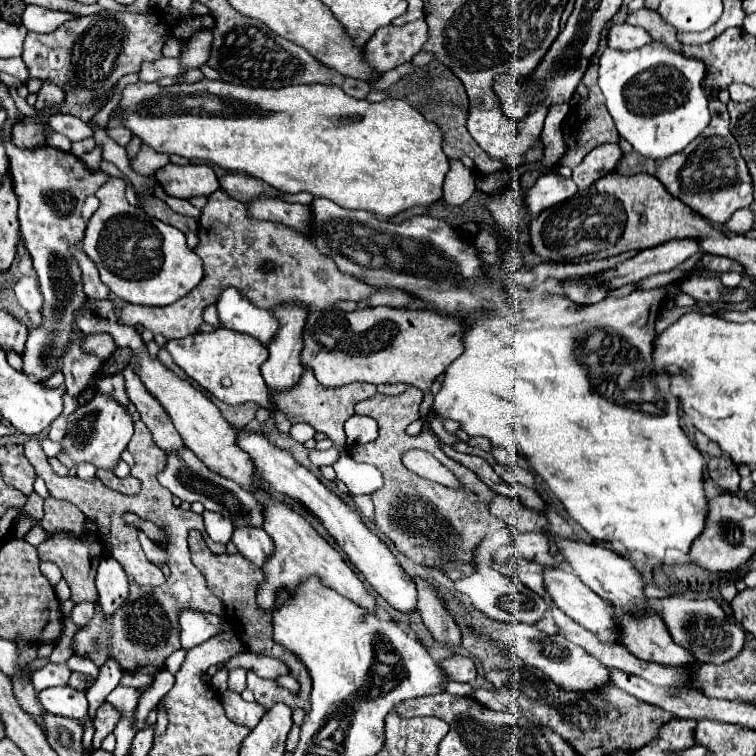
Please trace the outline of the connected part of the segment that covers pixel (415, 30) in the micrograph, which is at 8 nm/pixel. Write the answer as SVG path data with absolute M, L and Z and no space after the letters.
M422 18L404 26L384 26L366 44L366 60L378 72L388 72L400 62L410 62L428 38L428 25Z

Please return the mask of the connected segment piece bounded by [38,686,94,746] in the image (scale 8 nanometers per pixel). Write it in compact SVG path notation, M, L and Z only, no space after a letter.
M54 686L54 688L42 690L38 694L38 700L46 708L46 712L78 720L84 728L84 740L88 742L88 746L92 744L94 722L90 720L90 714L88 714L86 692L74 690L70 686Z

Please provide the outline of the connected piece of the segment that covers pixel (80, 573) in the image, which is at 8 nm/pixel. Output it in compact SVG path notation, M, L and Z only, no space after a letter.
M86 536L84 540L70 540L70 538L52 538L52 540L46 540L38 546L38 558L40 560L50 560L54 564L60 566L62 570L62 578L66 580L66 584L70 586L72 593L72 601L75 604L81 602L96 602L96 570L98 570L98 564L100 564L100 554L98 552L104 552L104 546L100 544L100 540L96 536Z

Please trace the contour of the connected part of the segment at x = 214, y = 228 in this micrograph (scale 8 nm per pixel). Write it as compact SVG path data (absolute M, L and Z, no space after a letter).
M216 190L214 194L208 196L208 204L202 208L202 216L198 220L198 246L196 254L204 260L204 278L202 282L182 300L170 304L170 306L134 306L126 304L118 316L120 324L126 326L136 326L142 324L146 330L152 334L162 334L166 340L178 340L186 338L198 332L202 320L202 312L206 306L216 304L218 296L226 288L236 288L242 292L254 306L258 308L272 308L282 302L300 302L308 306L310 310L322 310L322 308L332 308L338 300L354 300L362 302L366 296L374 294L378 288L370 288L368 284L362 284L362 280L354 276L346 276L344 272L338 272L338 266L328 260L328 256L322 256L316 248L314 242L306 236L300 236L300 232L294 232L292 228L284 228L282 224L272 224L272 222L260 222L260 220L250 220L246 214L246 206L238 200L232 200L224 190Z

